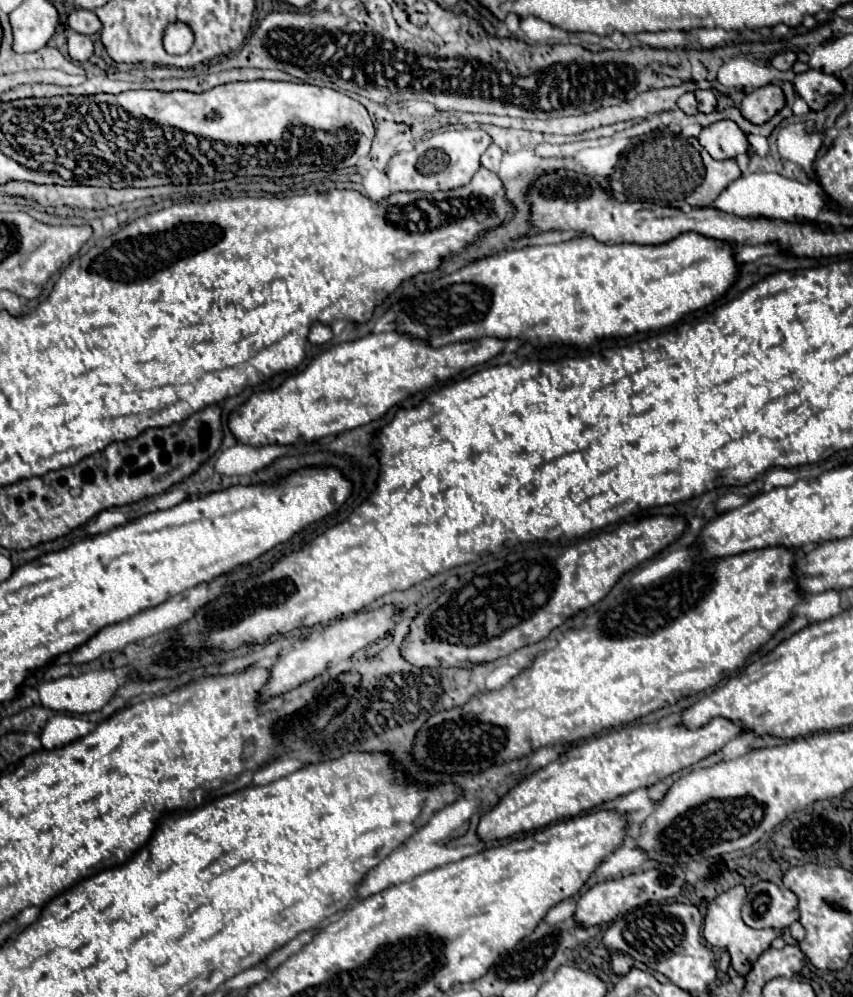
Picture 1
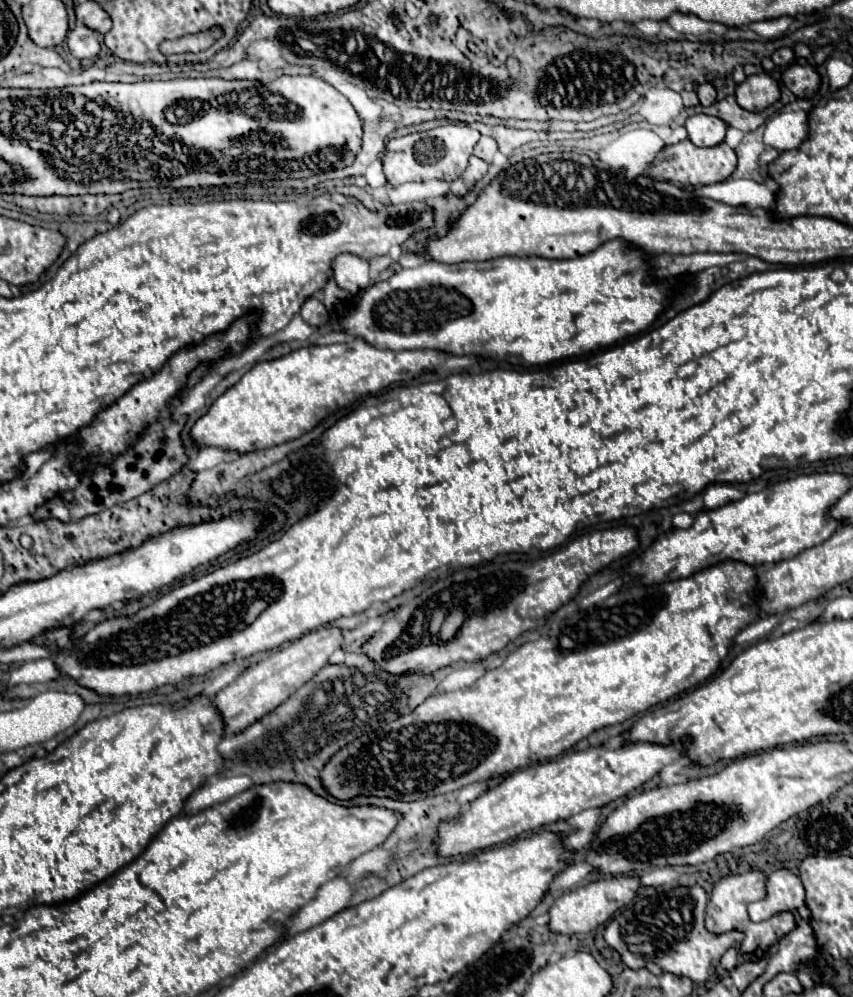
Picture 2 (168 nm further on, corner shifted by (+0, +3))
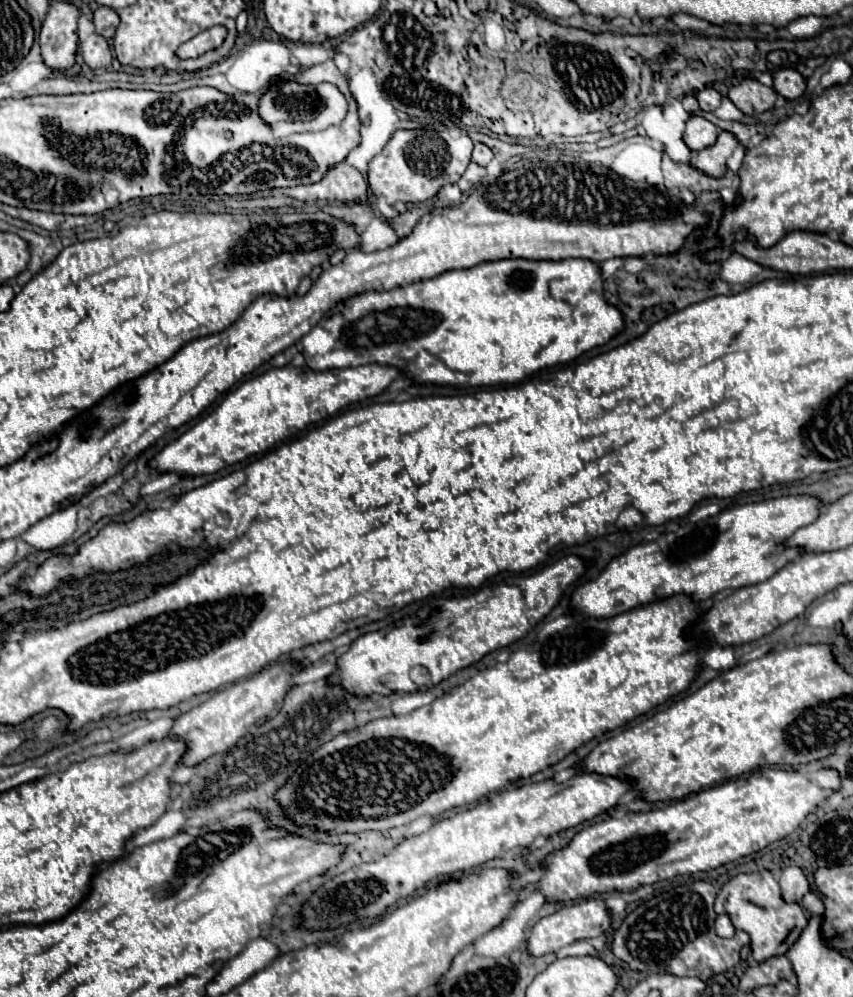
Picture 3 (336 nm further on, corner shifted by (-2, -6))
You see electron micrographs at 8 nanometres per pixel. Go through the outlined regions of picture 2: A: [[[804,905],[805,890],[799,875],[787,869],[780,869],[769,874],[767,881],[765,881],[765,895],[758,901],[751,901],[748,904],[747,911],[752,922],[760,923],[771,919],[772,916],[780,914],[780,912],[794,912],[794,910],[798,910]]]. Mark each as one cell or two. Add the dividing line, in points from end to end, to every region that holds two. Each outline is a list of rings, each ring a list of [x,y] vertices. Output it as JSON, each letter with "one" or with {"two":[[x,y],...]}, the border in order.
{"A":"one"}

